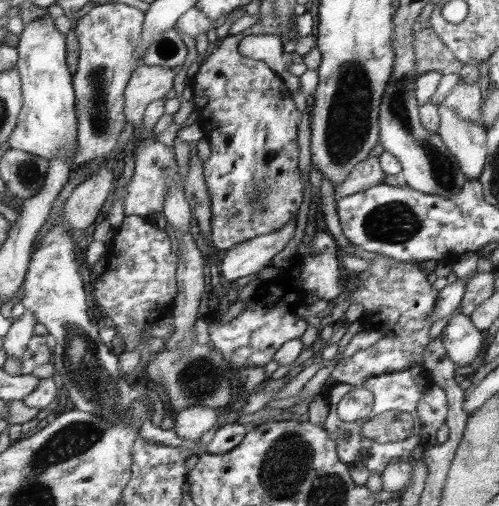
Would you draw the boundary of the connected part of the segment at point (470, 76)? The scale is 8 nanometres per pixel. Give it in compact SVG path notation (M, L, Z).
M418 16L412 24L412 47L416 53L416 76L430 71L444 74L458 74L465 83L476 83L480 71L478 67L462 63L440 40L435 29L430 28L430 22Z

